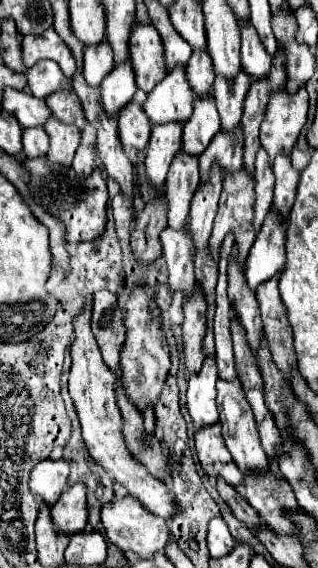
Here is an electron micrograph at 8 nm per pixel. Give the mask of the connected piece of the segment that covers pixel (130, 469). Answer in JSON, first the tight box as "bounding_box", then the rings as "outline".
{"bounding_box":[69,297,179,519],"outline":[[[89,297],[85,307],[81,309],[81,313],[75,315],[75,319],[73,319],[75,341],[71,345],[73,365],[71,365],[71,373],[69,373],[69,395],[71,395],[77,415],[79,415],[79,423],[83,429],[83,441],[89,449],[89,455],[99,465],[103,465],[105,471],[117,483],[121,483],[129,491],[131,497],[139,499],[151,513],[155,513],[163,519],[171,519],[179,513],[177,501],[171,497],[167,485],[163,481],[159,481],[155,475],[151,475],[145,469],[145,465],[129,453],[129,449],[123,441],[123,417],[121,417],[117,397],[115,397],[117,375],[105,365],[99,345],[91,333],[91,307],[93,307],[93,301]]]}

